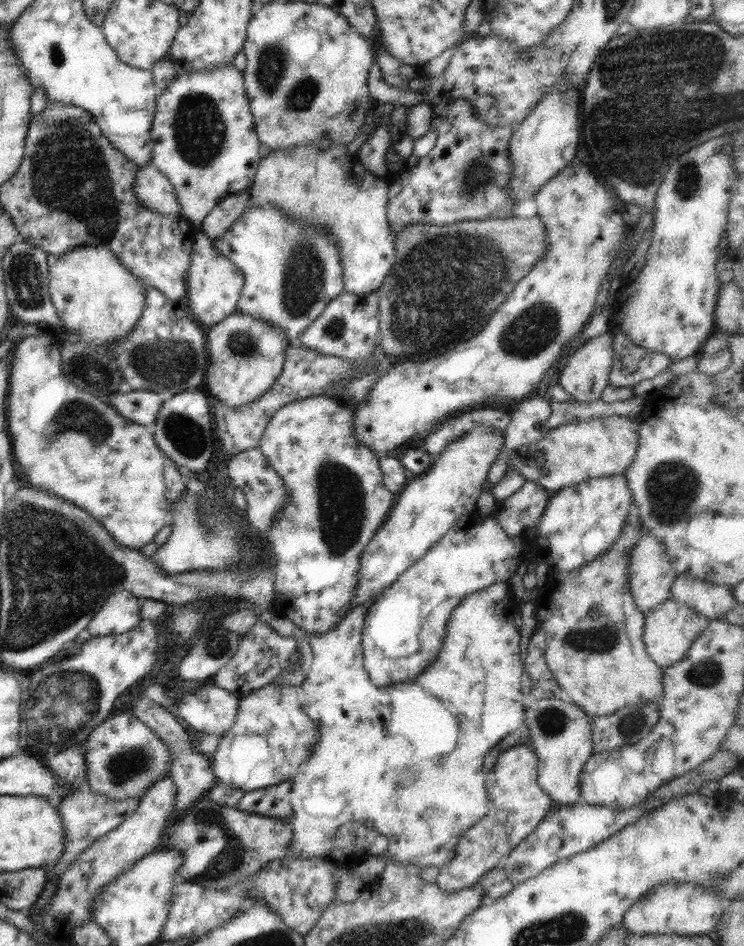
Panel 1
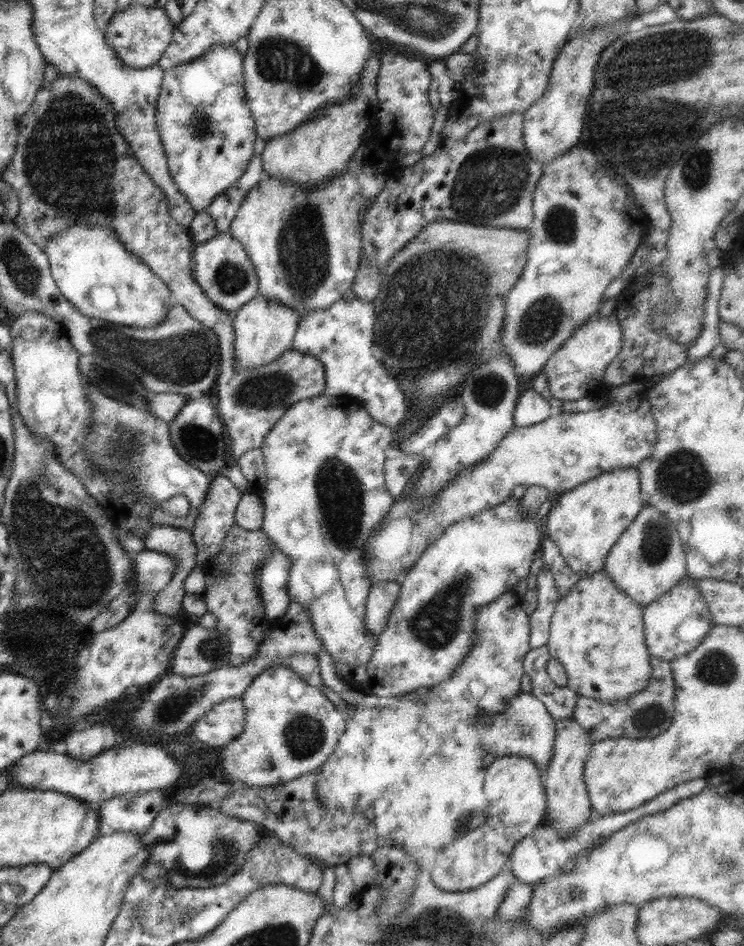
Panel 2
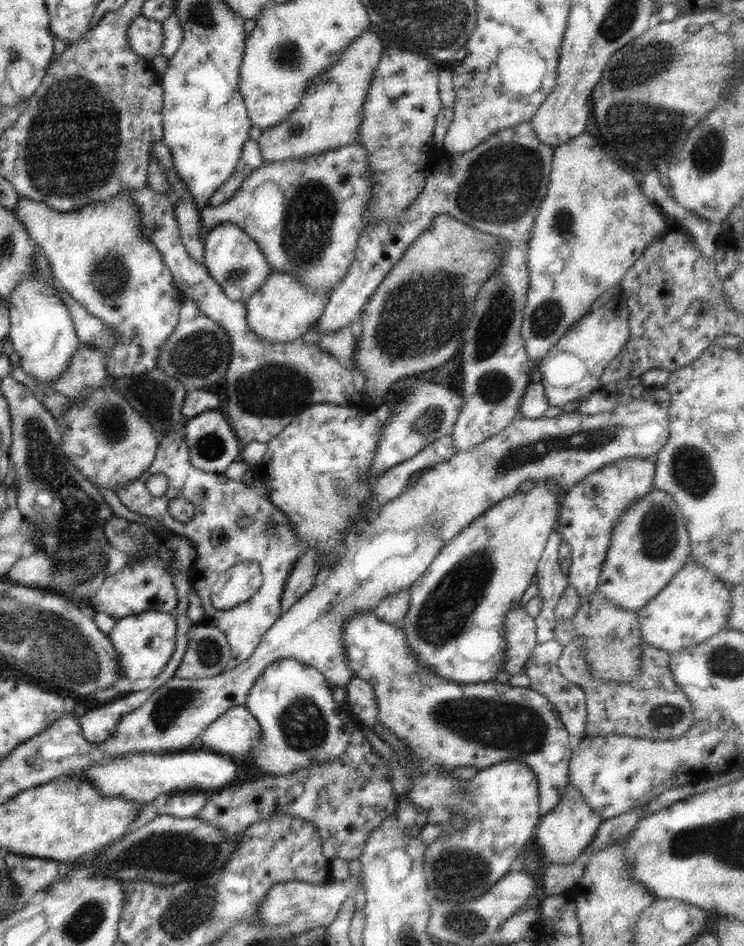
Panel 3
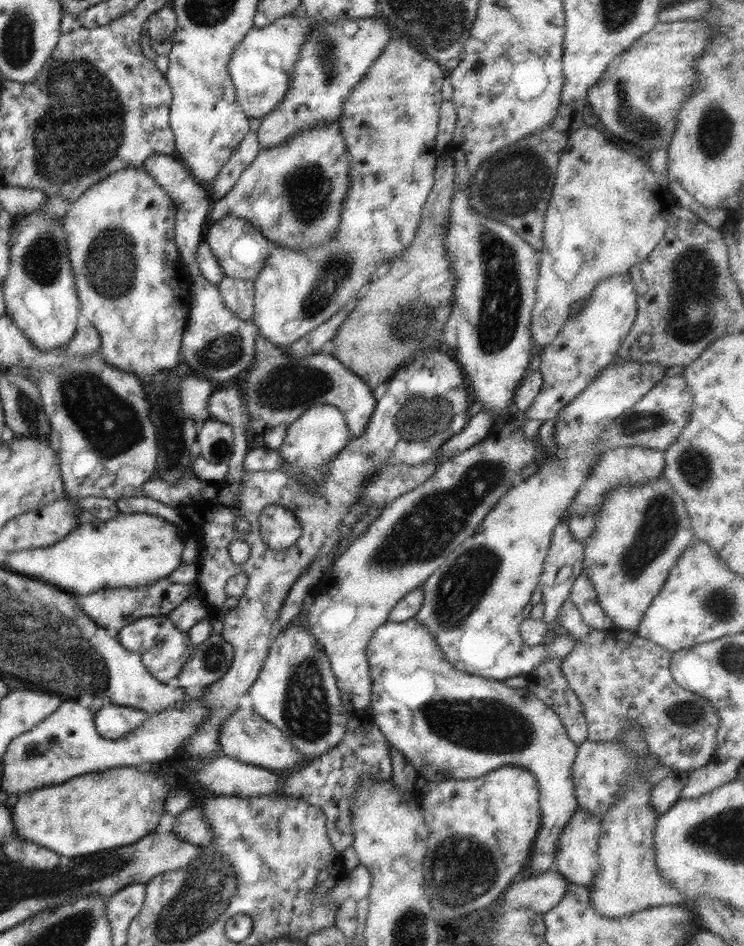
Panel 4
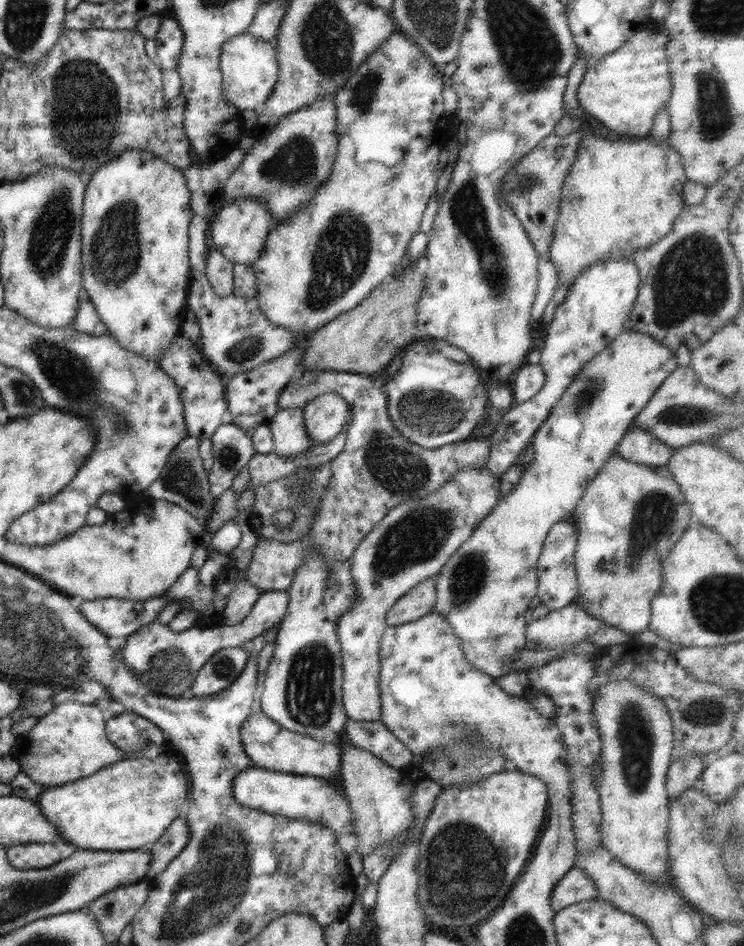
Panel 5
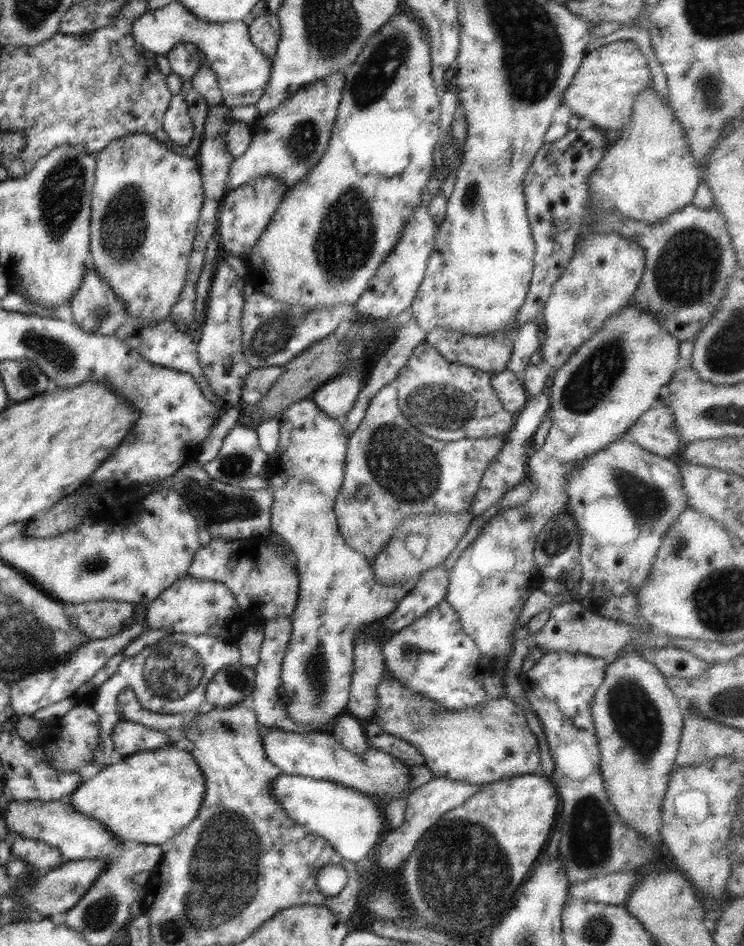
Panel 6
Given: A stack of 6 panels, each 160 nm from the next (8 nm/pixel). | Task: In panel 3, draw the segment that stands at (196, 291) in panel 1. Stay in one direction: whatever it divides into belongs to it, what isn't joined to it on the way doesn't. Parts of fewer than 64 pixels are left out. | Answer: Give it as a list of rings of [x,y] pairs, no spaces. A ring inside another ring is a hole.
[[[220,223],[211,230],[203,242],[203,265],[230,300],[247,301],[272,272],[258,242],[251,236],[248,237],[248,234],[235,224]]]

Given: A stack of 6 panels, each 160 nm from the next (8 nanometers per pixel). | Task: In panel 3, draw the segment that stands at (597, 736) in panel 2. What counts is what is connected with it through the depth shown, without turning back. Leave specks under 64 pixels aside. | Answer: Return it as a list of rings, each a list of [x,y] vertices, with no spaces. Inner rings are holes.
[[[579,636],[564,646],[557,665],[563,677],[585,692],[587,708],[585,737],[620,735],[652,740],[672,740],[687,733],[692,726],[693,708],[674,679],[669,667],[669,652],[641,639],[641,663],[635,683],[601,680],[591,674],[585,656],[585,638]]]

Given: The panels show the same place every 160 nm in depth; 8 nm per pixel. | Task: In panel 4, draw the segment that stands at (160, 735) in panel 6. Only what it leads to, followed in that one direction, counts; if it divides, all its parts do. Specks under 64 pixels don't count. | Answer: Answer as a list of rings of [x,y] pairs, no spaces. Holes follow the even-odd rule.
[[[111,704],[97,705],[94,710],[94,722],[97,732],[112,740],[131,733],[136,727],[143,725],[148,717],[147,712],[137,708]]]

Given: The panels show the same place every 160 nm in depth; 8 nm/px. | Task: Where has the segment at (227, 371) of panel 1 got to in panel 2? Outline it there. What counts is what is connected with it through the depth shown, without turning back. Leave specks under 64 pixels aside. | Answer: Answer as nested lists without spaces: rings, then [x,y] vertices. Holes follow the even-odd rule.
[[[261,294],[243,304],[233,312],[235,368],[258,368],[273,362],[283,352],[290,349],[297,331],[300,316],[295,310],[284,306],[283,303],[270,300]]]

